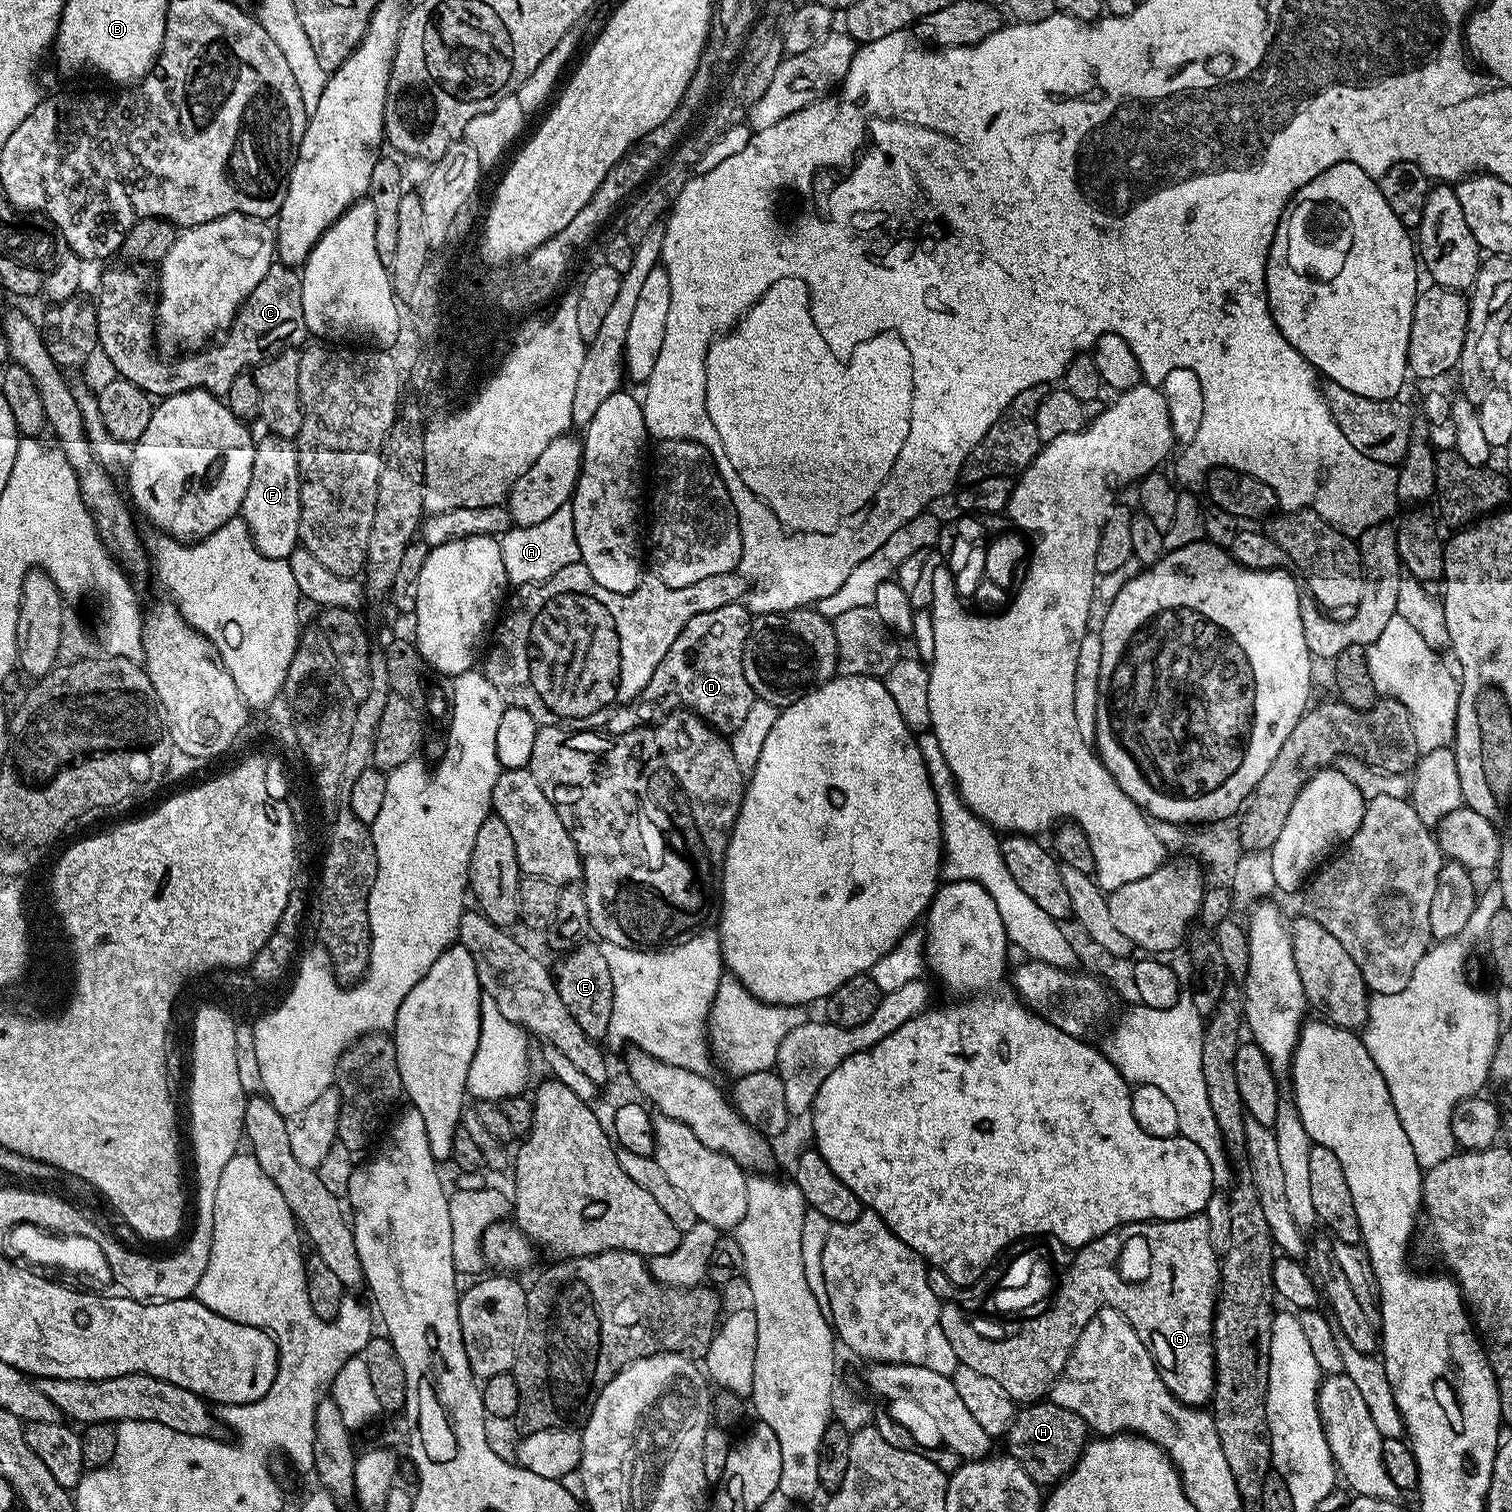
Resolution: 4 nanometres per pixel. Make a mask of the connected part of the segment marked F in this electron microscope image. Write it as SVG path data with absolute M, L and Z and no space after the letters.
M264 434L255 441L254 470L240 507L257 550L266 558L287 560L300 544L300 471L296 445L291 440Z

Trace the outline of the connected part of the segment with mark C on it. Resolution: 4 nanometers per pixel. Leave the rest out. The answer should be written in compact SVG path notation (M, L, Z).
M274 262L270 270L266 270L266 278L262 278L262 282L258 282L258 286L254 286L254 290L250 290L248 297L240 303L240 309L223 339L199 350L188 350L165 358L158 351L154 339L158 319L157 285L153 277L151 280L144 273L147 271L139 267L120 267L124 268L108 268L101 274L100 289L94 295L98 348L101 353L104 351L119 379L134 382L134 386L153 398L199 388L217 398L227 397L230 382L234 382L236 376L245 375L257 364L264 364L288 348L303 349L309 339L306 318L302 314L302 275L293 265Z

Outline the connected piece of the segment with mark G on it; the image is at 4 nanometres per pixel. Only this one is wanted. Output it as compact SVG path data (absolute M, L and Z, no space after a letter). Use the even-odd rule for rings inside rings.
M1203 1214L1198 1216L1187 1216L1186 1218L1182 1218L1181 1220L1158 1220L1155 1222L1141 1222L1139 1224L1123 1224L1120 1228L1115 1228L1113 1232L1107 1232L1105 1236L1100 1236L1096 1240L1092 1240L1089 1244L1084 1245L1083 1248L1079 1249L1075 1253L1076 1256L1072 1260L1072 1269L1069 1270L1068 1273L1065 1274L1064 1277L1059 1277L1058 1280L1058 1287L1055 1289L1054 1295L1051 1297L1050 1303L1052 1302L1052 1305L1049 1306L1048 1309L1045 1310L1045 1312L1040 1312L1037 1314L1036 1317L1033 1318L1033 1320L1028 1320L1025 1322L1024 1325L1021 1326L1020 1329L1017 1330L1016 1333L1013 1334L1013 1336L1004 1336L1001 1338L1001 1340L991 1340L988 1336L983 1336L982 1333L978 1332L974 1325L967 1324L966 1321L964 1321L963 1316L965 1316L962 1313L962 1309L959 1308L954 1302L944 1302L940 1305L940 1322L942 1324L942 1334L946 1334L947 1341L950 1342L950 1347L953 1348L954 1354L956 1355L957 1361L961 1364L965 1364L971 1370L974 1370L980 1375L985 1375L988 1378L990 1378L993 1382L993 1384L996 1385L996 1387L1002 1391L1005 1395L1009 1397L1012 1401L1015 1402L1036 1402L1039 1401L1041 1398L1047 1397L1049 1393L1052 1391L1052 1383L1056 1381L1057 1378L1060 1377L1061 1372L1064 1371L1064 1367L1066 1366L1066 1362L1070 1358L1070 1354L1072 1353L1073 1346L1076 1345L1076 1339L1078 1338L1078 1334L1081 1330L1086 1326L1086 1322L1090 1322L1092 1320L1092 1317L1095 1316L1096 1311L1099 1308L1107 1307L1110 1308L1117 1308L1121 1314L1125 1316L1125 1318L1128 1319L1130 1322L1130 1326L1134 1326L1134 1334L1138 1334L1138 1338L1142 1338L1142 1342L1145 1344L1146 1347L1148 1347L1148 1352L1152 1356L1153 1362L1156 1363L1156 1369L1160 1372L1160 1377L1162 1378L1162 1382L1166 1382L1166 1386L1170 1390L1170 1394L1174 1394L1174 1398L1178 1398L1183 1404L1191 1404L1193 1406L1204 1406L1209 1403L1212 1399L1212 1391L1214 1390L1214 1386L1216 1385L1216 1364L1212 1360L1212 1314L1216 1307L1216 1293L1220 1287L1220 1261L1218 1259L1218 1250L1215 1246L1212 1245L1210 1242L1210 1226L1208 1225L1208 1219L1204 1217Z

